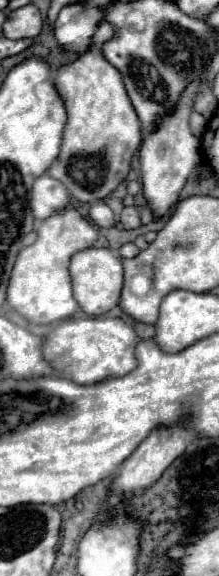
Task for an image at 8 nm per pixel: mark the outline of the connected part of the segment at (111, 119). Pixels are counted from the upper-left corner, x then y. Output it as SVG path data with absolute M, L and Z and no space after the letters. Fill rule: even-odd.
M101 24L93 34L91 46L75 60L57 70L55 86L67 106L63 144L49 174L61 180L73 198L93 202L107 198L129 174L131 158L143 142L139 116L129 100L121 72L103 56L103 44L113 38L113 26Z

